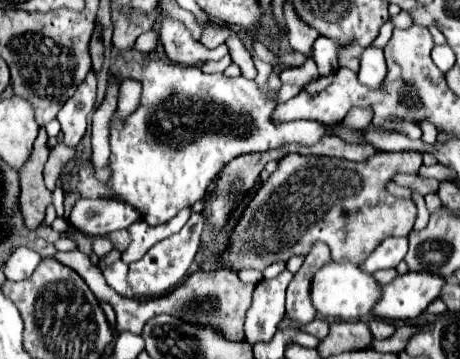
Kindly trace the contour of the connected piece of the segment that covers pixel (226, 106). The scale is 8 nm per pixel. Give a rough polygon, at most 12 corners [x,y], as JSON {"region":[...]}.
{"region":[[127,64],[143,96],[113,118],[111,182],[149,226],[193,206],[235,156],[315,144],[327,126],[271,124],[243,76]]}

